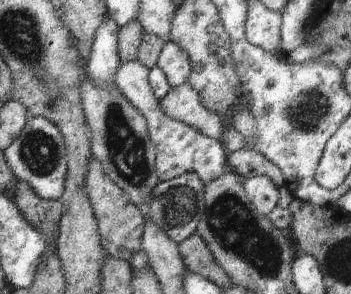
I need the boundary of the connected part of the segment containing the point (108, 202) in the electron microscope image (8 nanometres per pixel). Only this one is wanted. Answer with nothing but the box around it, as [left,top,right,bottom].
[84,156,145,262]

